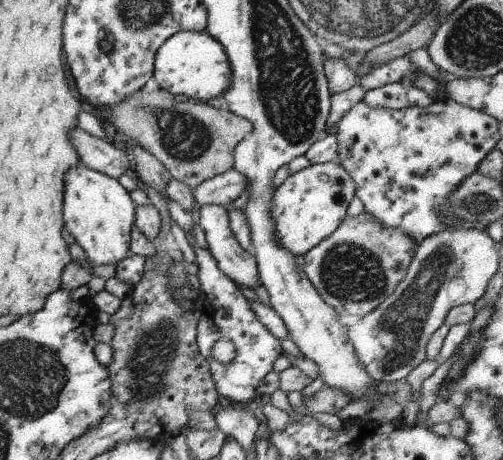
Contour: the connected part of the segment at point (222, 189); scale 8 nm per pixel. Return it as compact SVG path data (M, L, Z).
M232 168L205 181L192 191L192 195L201 206L216 204L227 209L247 189L248 179Z

